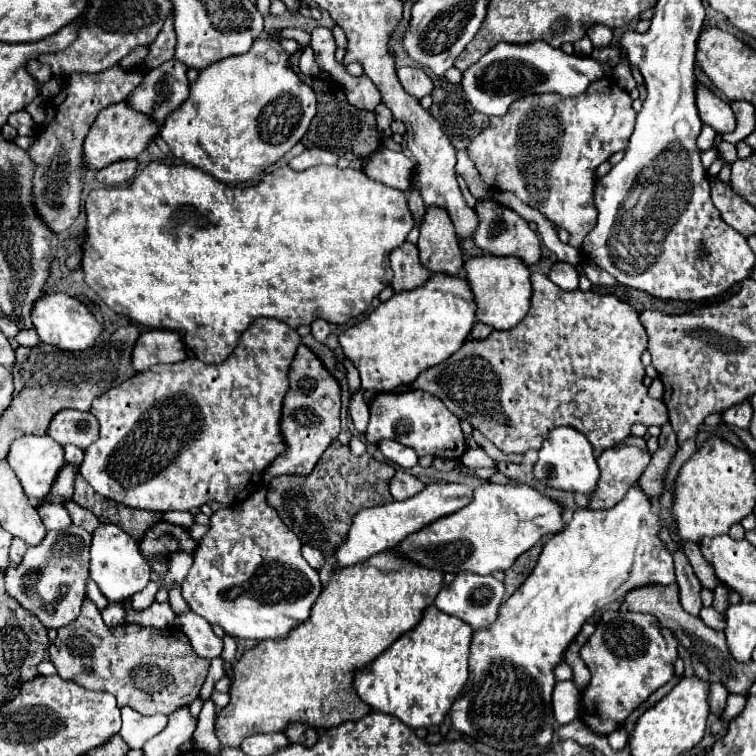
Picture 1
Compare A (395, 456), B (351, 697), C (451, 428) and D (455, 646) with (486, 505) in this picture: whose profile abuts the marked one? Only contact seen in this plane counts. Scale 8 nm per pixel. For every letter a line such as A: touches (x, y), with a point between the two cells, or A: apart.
A: apart
B: touches (416, 564)
C: apart
D: apart

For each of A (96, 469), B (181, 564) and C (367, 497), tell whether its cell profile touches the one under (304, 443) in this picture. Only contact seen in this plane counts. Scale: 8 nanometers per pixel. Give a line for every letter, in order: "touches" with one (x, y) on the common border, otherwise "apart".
A: touches (280, 414)
B: apart
C: touches (312, 469)

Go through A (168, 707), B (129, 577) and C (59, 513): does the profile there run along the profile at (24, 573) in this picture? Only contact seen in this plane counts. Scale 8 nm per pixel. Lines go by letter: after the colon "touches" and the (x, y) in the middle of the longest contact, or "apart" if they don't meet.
A: touches (75, 618)
B: touches (89, 556)
C: touches (60, 529)

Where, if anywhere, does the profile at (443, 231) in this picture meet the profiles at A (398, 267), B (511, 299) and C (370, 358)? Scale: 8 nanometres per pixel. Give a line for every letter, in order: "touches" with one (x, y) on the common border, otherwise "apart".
A: touches (420, 261)
B: touches (463, 264)
C: touches (447, 273)

